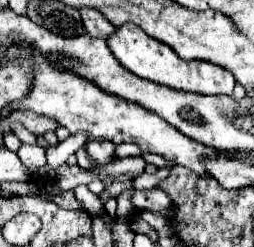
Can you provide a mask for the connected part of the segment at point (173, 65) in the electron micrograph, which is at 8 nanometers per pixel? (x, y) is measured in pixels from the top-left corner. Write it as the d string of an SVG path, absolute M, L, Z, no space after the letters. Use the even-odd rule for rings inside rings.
M137 25L119 27L113 33L113 37L107 37L107 45L117 57L117 61L125 69L135 73L137 77L143 77L143 79L149 79L149 81L155 81L155 83L161 83L161 85L167 85L179 91L193 91L193 93L203 93L203 95L233 95L235 77L227 69L213 65L209 61L185 61L169 45L149 37Z

